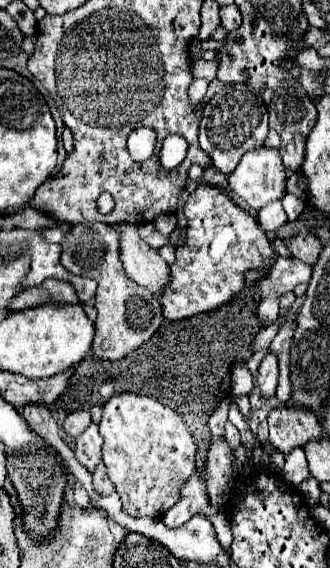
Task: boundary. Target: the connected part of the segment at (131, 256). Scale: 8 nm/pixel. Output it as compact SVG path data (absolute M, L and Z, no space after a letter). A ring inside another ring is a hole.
M122 222L110 228L120 236L120 260L128 278L160 296L170 278L168 264L140 238L136 224Z

